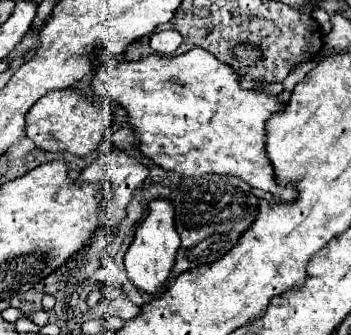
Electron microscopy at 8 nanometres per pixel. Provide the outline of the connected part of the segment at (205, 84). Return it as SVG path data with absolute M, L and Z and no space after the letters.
M97 47L93 57L93 75L91 87L93 93L117 101L129 119L129 125L135 133L135 147L149 157L153 163L161 165L167 171L175 171L181 175L237 175L243 181L249 181L251 187L263 189L279 197L281 201L293 201L297 191L293 187L279 187L273 177L271 161L265 153L265 121L275 111L283 109L283 103L277 103L275 97L245 91L239 87L239 75L225 63L217 61L207 49L193 47L183 55L165 57L159 53L141 57L139 61L121 61L115 67L101 61L107 51Z

